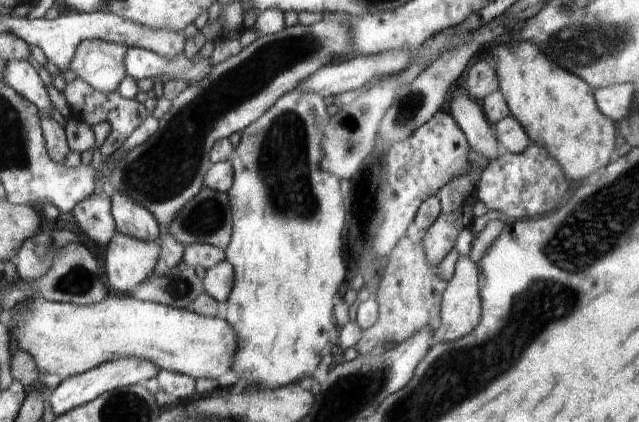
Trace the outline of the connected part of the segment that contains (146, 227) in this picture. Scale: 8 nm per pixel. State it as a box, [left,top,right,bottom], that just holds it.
[112,191,161,241]

